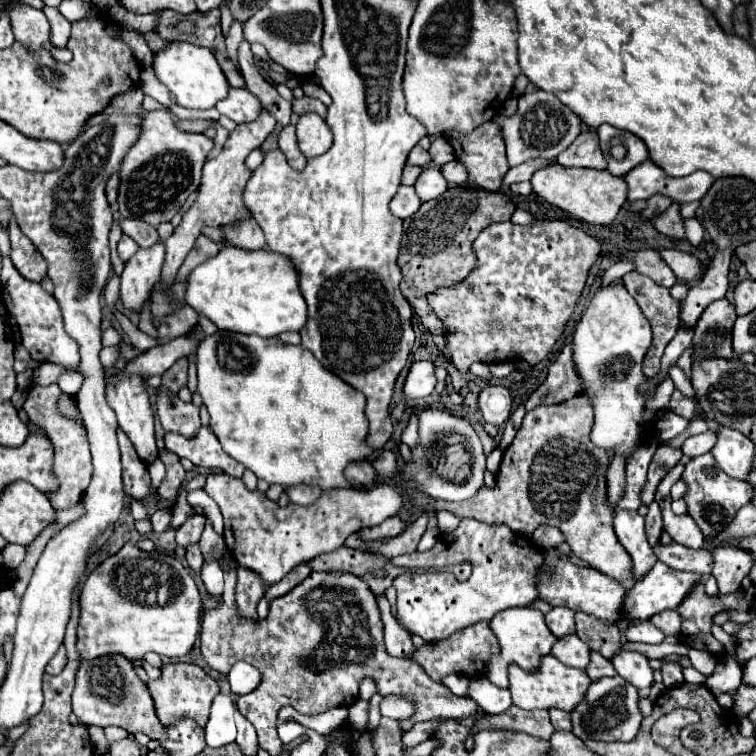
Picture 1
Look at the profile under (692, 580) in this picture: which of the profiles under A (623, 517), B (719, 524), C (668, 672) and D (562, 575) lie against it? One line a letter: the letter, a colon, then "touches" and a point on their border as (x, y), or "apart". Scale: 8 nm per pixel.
A: touches (647, 573)
B: apart
C: apart
D: touches (623, 606)

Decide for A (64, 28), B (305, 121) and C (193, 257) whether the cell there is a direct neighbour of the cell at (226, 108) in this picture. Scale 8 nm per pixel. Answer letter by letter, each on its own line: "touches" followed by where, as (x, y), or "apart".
A: apart
B: apart
C: apart

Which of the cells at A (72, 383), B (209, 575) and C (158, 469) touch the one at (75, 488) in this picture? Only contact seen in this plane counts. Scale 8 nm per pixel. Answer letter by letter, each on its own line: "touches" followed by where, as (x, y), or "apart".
A: touches (59, 387)
B: apart
C: apart

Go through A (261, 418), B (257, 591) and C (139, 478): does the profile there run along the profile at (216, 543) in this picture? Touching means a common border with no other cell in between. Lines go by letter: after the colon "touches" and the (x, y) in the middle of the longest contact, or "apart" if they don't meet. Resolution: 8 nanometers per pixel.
A: apart
B: apart
C: apart

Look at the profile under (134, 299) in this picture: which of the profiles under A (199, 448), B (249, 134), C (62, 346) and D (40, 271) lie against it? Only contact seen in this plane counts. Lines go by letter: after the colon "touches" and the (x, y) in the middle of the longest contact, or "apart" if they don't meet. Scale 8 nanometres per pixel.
A: apart
B: touches (163, 259)
C: apart
D: apart

